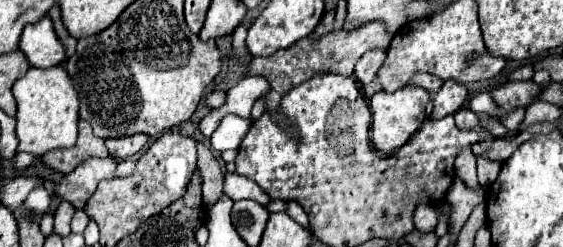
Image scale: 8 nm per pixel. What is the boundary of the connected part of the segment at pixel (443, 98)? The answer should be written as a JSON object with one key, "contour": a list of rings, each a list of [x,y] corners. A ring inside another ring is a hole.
{"contour":[[[454,80],[444,82],[444,86],[432,96],[434,112],[430,114],[430,120],[440,120],[444,116],[456,114],[456,110],[460,110],[466,100],[468,100],[468,90],[462,84]]]}

